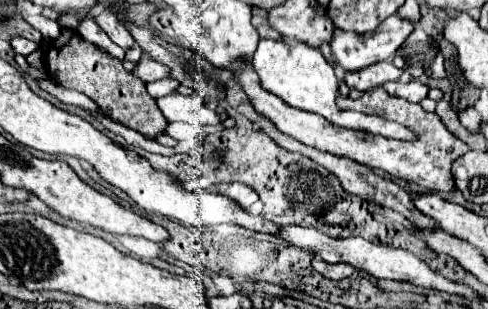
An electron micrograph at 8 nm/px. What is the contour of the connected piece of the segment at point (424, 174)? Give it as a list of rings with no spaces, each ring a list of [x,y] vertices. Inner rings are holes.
[[[253,68],[241,70],[239,74],[235,74],[235,78],[237,78],[239,84],[243,84],[243,90],[247,92],[247,96],[249,96],[251,104],[255,106],[255,110],[261,112],[263,116],[267,116],[281,132],[297,138],[299,142],[303,142],[307,146],[315,146],[315,148],[331,152],[331,154],[337,154],[337,156],[351,158],[351,160],[363,164],[363,166],[369,166],[369,168],[379,168],[379,170],[395,176],[397,180],[415,182],[415,184],[419,184],[419,186],[423,186],[427,190],[433,190],[433,192],[453,192],[455,190],[455,178],[451,174],[451,164],[459,156],[469,152],[469,146],[465,142],[461,142],[455,134],[451,134],[443,126],[443,122],[439,120],[437,114],[425,112],[419,104],[405,102],[403,98],[391,98],[383,88],[377,88],[373,92],[365,92],[359,100],[351,100],[351,98],[339,98],[337,100],[343,110],[379,114],[379,116],[383,116],[387,120],[405,124],[411,130],[419,132],[419,138],[415,142],[401,142],[401,140],[389,140],[389,138],[383,138],[383,136],[373,136],[373,134],[367,134],[367,132],[345,130],[345,128],[333,126],[331,122],[327,122],[319,114],[291,108],[281,98],[277,98],[275,94],[261,88],[259,76],[257,76],[257,72]]]

